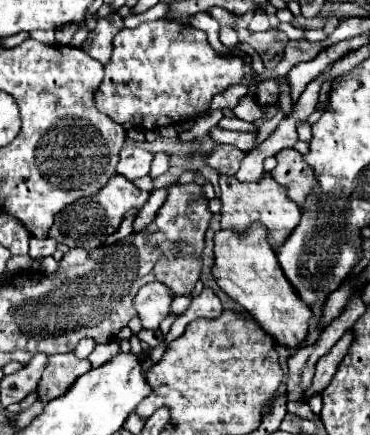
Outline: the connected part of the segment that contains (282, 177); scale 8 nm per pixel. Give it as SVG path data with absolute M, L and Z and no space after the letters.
M284 149L276 155L278 165L272 171L272 177L288 189L288 197L298 203L302 209L310 191L318 185L318 179L312 167L304 161L304 157L296 149Z

